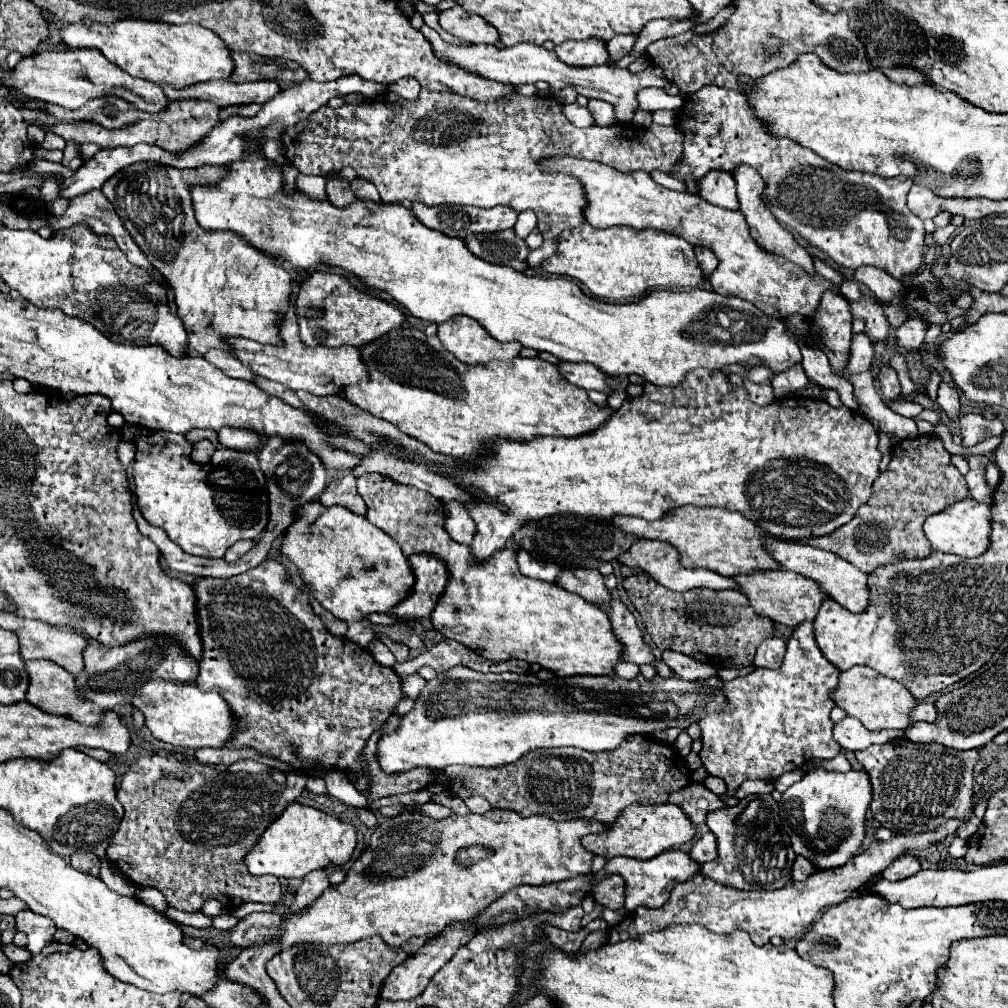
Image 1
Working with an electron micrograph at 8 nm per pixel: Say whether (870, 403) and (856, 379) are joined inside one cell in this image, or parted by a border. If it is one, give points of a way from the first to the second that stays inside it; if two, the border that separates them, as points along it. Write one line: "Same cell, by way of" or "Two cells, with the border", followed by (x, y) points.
Same cell, by way of (869, 386)

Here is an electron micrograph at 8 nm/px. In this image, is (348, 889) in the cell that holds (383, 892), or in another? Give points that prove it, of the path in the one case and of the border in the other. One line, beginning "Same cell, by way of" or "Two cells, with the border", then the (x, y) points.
Same cell, by way of (367, 883)

